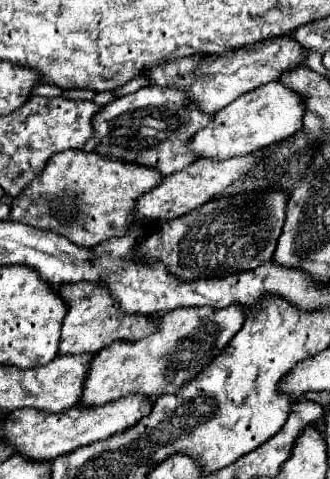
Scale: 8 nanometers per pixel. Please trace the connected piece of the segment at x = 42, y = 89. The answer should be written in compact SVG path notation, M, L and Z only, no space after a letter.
M38 84L33 90L32 95L38 95L43 97L59 97L63 93L63 90L57 86L49 84Z

